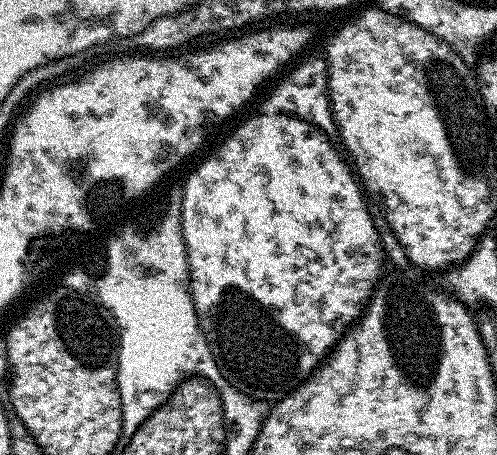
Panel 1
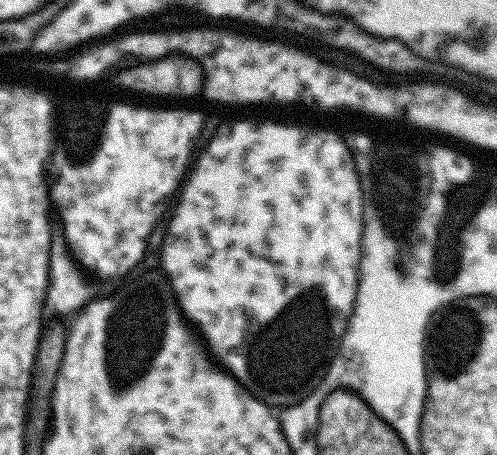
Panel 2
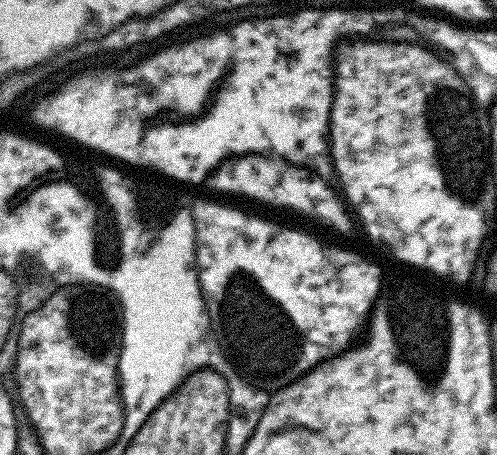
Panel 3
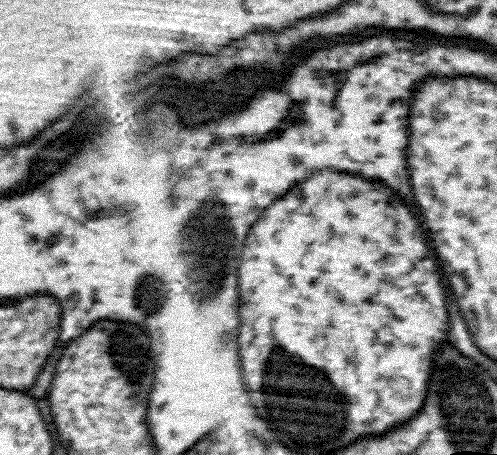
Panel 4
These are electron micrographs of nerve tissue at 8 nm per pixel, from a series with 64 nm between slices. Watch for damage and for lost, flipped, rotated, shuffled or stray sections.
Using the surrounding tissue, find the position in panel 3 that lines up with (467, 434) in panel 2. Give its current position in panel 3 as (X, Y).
(77, 406)

